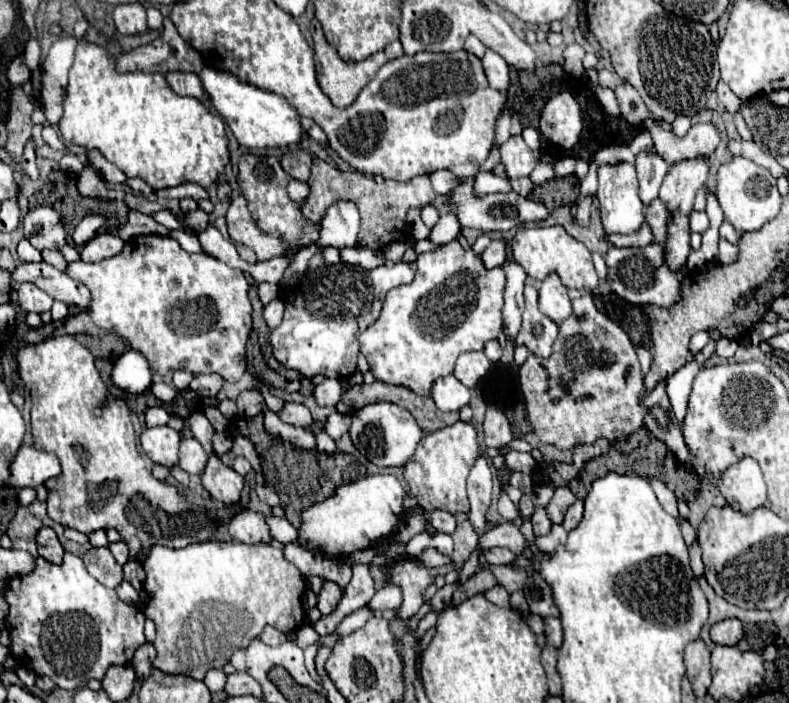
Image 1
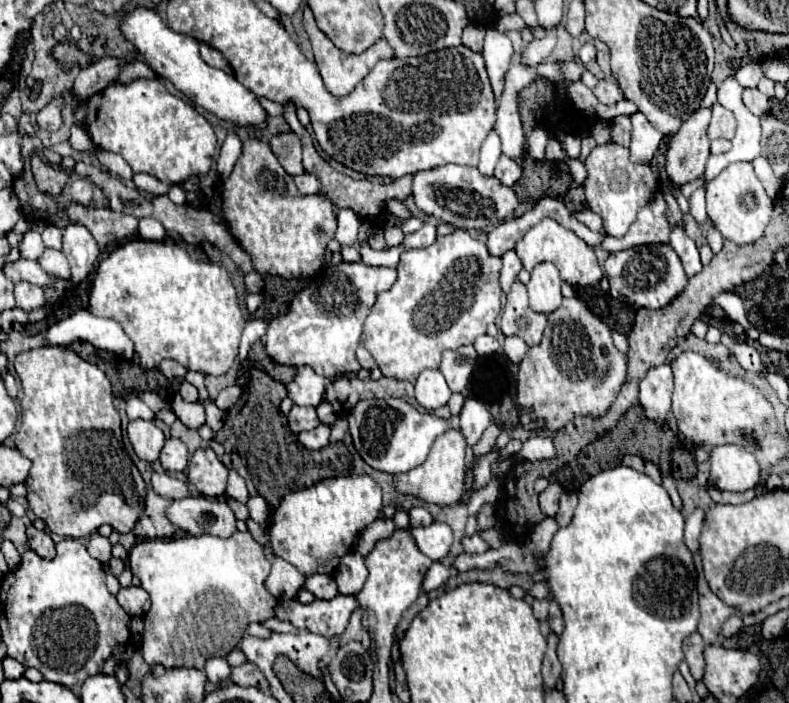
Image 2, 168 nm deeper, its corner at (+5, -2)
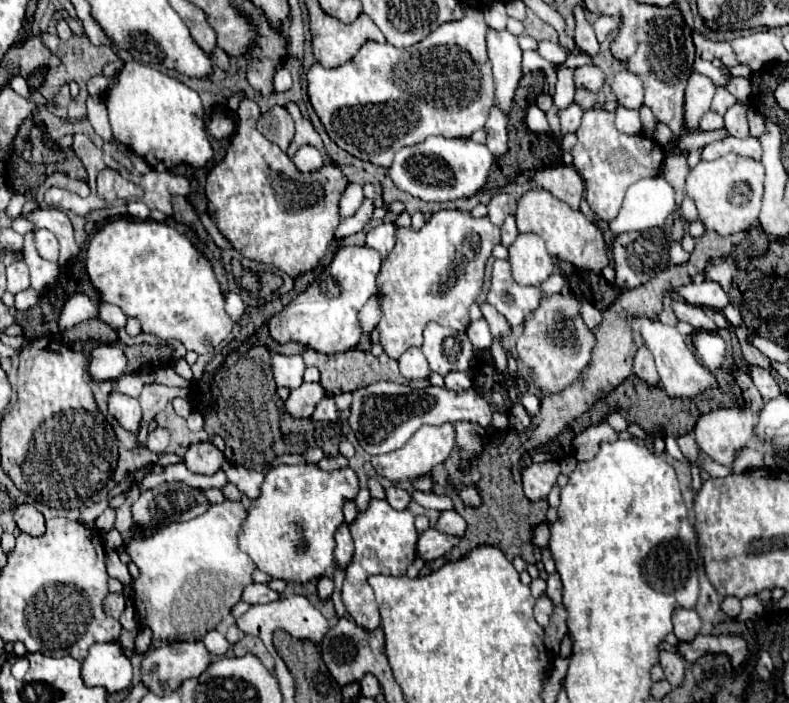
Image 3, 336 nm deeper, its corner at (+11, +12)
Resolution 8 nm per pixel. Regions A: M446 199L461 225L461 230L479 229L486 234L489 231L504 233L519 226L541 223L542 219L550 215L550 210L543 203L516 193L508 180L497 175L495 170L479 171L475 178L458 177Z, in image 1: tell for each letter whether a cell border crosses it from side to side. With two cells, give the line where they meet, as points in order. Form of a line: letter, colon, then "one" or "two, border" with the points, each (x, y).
A: two, border (475, 178), (473, 189), (479, 195), (511, 190)

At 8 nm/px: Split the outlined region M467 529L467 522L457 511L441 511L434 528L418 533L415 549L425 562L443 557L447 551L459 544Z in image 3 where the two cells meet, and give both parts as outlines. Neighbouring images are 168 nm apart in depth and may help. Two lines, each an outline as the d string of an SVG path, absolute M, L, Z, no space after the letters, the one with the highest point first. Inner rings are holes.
M441 511L434 529L447 535L462 537L467 529L467 522L457 511Z
M426 529L418 533L418 540L415 543L415 549L418 556L425 562L433 562L440 557L443 557L447 551L455 548L455 545L459 544L460 537L455 535L447 535L447 533L441 533L437 529Z

